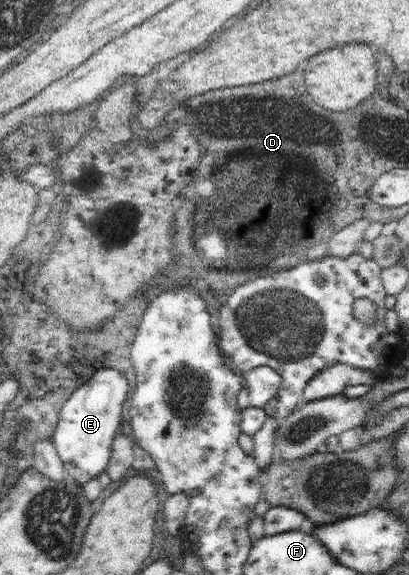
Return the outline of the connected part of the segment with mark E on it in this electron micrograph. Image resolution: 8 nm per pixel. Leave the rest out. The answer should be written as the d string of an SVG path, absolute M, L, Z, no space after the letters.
M116 369L98 371L88 383L74 391L60 411L52 443L58 451L67 478L78 485L97 479L107 470L112 451L112 442L120 432L122 405L128 395L128 378Z

